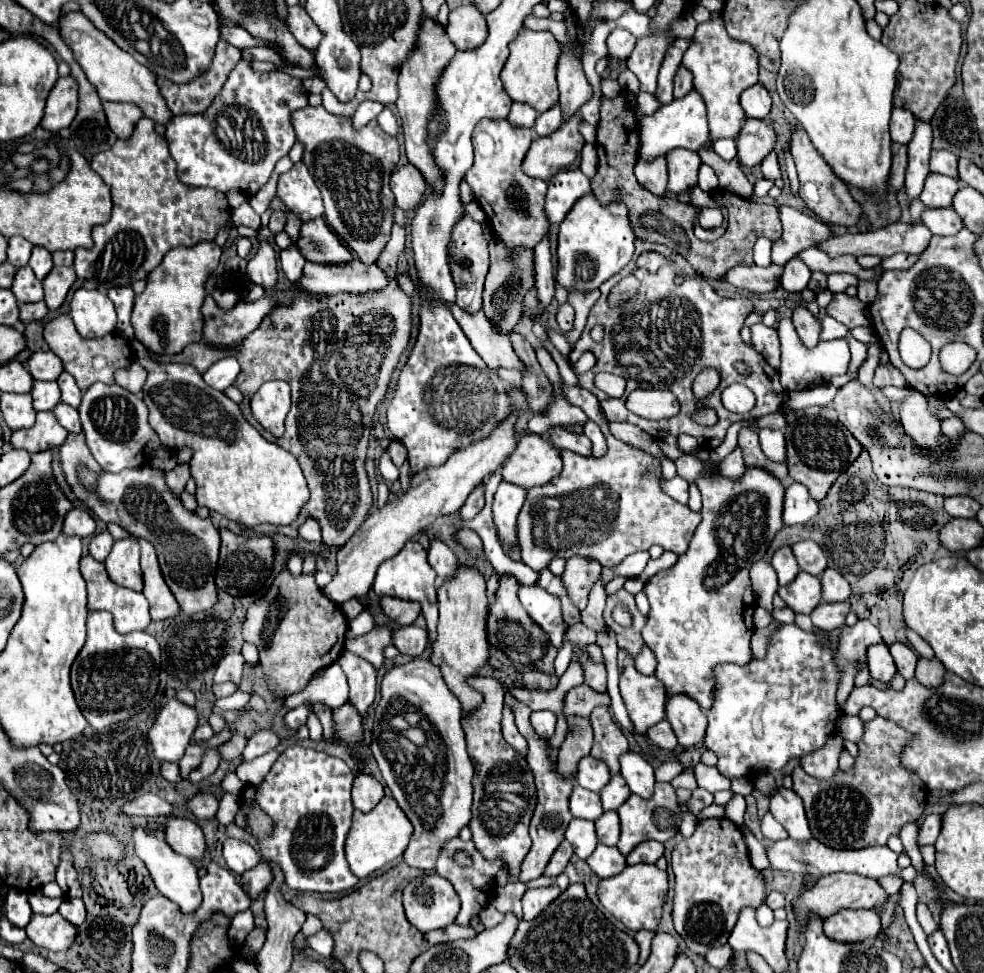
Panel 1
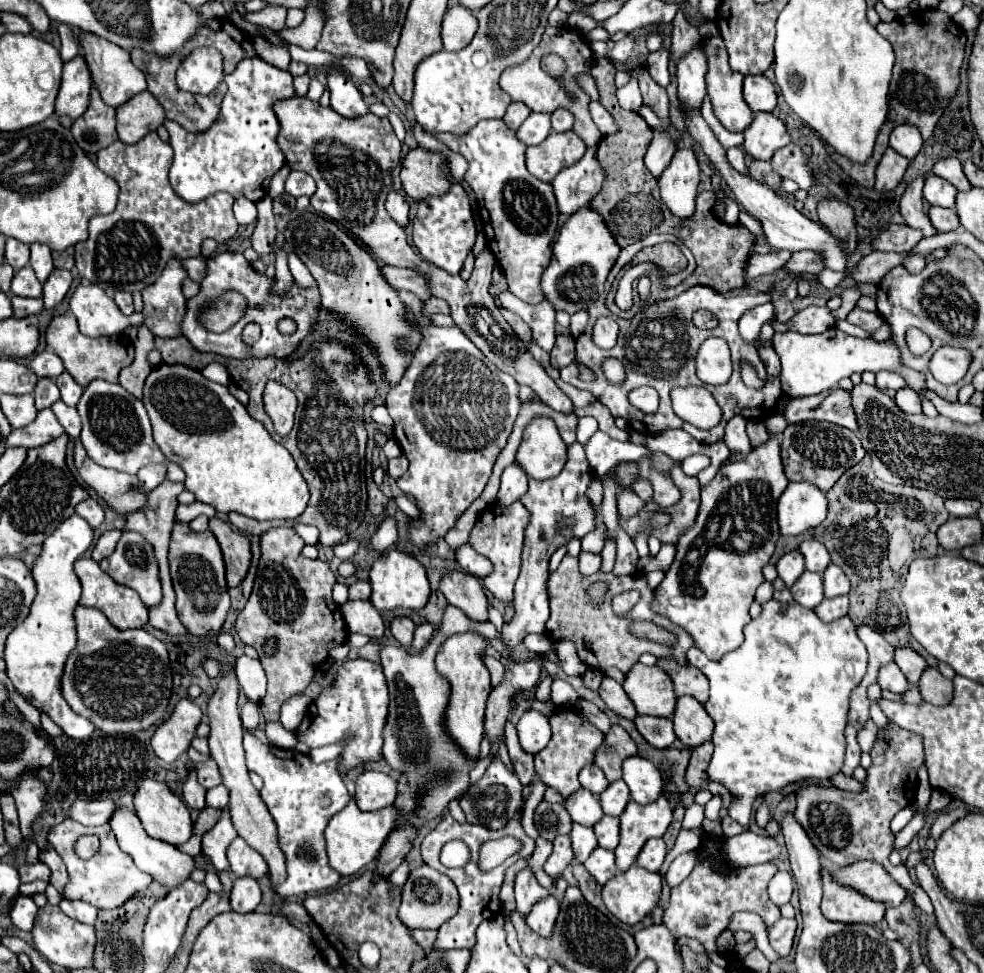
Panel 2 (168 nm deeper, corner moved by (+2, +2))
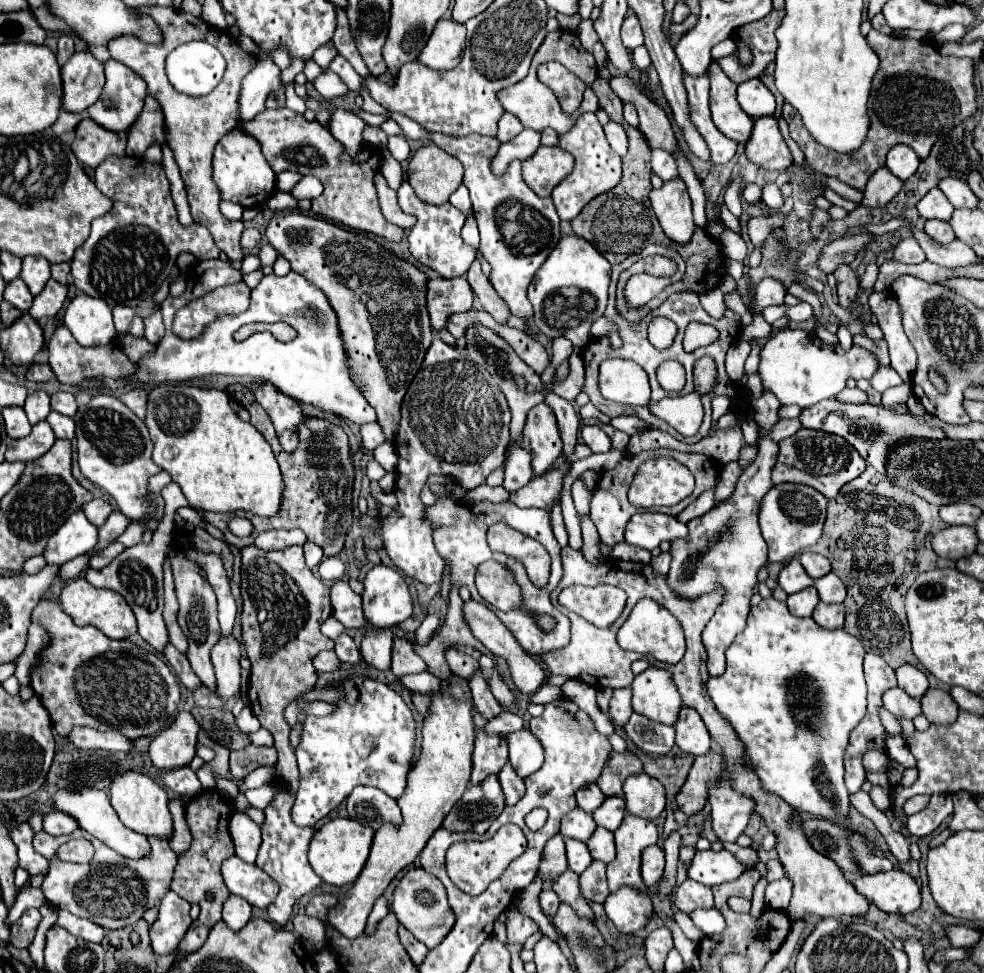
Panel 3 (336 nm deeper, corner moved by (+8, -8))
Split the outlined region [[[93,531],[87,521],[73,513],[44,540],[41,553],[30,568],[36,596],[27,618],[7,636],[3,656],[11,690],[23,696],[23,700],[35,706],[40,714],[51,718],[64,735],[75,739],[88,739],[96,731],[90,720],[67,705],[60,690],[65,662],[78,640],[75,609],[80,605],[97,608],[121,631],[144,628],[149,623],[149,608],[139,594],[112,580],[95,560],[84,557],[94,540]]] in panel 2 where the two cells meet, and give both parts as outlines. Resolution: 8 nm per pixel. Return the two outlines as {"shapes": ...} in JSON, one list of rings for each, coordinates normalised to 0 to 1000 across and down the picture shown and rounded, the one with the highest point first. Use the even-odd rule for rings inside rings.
{"shapes":[[[[74,527],[45,555],[42,568],[30,584],[37,613],[27,635],[7,654],[3,674],[3,679],[7,682],[5,691],[12,703],[11,709],[23,715],[23,719],[36,726],[41,734],[52,738],[64,750],[65,755],[76,760],[89,760],[98,751],[91,740],[68,725],[61,709],[66,680],[79,658],[76,626],[81,623],[84,603],[76,591],[75,581],[91,563],[96,555],[95,546],[96,543],[88,535]]],[[[82,572],[76,578],[75,585],[76,591],[80,593],[82,603],[84,603],[80,622],[101,626],[110,635],[111,640],[123,649],[146,645],[145,643],[151,640],[151,625],[147,623],[141,610],[137,606],[114,596],[97,576]]]]}

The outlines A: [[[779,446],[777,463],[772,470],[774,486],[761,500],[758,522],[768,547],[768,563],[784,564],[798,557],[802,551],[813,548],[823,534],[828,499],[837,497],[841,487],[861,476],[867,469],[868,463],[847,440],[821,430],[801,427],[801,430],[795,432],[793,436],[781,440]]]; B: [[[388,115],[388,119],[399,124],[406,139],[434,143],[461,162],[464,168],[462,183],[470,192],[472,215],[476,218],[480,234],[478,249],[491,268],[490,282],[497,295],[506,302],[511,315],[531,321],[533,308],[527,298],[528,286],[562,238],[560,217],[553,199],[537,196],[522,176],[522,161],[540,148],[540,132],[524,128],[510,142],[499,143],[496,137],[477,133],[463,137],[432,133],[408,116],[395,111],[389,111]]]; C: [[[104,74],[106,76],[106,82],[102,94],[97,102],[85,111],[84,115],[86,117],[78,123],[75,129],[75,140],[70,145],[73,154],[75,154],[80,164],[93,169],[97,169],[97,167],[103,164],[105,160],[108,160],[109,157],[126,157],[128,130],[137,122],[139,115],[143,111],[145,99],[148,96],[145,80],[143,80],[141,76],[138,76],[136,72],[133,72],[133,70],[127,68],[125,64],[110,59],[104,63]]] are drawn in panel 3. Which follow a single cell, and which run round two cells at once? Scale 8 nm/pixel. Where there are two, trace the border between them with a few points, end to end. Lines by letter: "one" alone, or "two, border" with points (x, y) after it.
A: two, border (774, 485), (784, 481), (805, 483), (820, 491), (827, 499)
B: two, border (500, 143), (490, 158), (490, 171), (492, 173), (500, 176), (515, 159), (521, 161)
C: two, border (86, 117), (88, 116), (95, 123), (110, 131), (124, 131), (127, 133)

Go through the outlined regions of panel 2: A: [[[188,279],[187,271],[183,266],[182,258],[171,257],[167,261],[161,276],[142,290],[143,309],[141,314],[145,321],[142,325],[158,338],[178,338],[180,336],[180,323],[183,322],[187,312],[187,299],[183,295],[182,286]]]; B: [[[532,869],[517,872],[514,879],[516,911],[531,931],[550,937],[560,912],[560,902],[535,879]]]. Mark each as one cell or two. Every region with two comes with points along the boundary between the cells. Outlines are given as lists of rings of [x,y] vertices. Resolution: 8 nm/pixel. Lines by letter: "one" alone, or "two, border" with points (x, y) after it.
A: one
B: two, border (549, 895), (541, 897), (528, 912), (522, 915)

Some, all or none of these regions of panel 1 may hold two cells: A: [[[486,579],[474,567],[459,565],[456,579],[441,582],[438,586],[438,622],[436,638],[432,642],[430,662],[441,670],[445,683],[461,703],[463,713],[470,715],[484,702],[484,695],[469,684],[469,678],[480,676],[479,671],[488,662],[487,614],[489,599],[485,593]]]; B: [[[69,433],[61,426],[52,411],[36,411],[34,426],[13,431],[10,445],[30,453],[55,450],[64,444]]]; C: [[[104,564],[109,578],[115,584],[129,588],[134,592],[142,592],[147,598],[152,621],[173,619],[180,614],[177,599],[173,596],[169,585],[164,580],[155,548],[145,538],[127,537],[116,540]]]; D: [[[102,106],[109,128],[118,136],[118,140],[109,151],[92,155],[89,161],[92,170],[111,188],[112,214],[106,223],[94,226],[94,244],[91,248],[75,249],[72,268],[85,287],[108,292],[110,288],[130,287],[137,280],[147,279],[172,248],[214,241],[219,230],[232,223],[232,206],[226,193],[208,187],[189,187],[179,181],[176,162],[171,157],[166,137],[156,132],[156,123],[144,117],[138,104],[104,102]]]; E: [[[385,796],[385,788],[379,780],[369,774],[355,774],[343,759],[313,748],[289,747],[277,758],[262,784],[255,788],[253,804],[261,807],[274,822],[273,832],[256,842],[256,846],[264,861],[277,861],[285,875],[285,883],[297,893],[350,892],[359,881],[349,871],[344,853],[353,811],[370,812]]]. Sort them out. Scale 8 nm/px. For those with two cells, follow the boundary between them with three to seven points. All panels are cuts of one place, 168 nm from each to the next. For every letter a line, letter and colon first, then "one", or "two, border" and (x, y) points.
A: one
B: one
C: two, border (136, 537), (143, 581), (142, 591)
D: two, border (144, 117), (135, 125), (134, 130), (126, 139), (118, 139)
E: two, border (356, 774), (351, 785), (351, 805), (354, 808)

